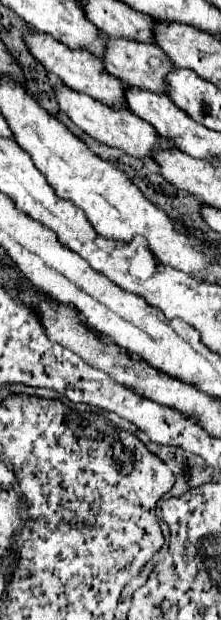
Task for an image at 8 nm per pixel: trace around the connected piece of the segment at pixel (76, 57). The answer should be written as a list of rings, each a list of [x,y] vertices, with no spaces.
[[[31,33],[25,37],[25,43],[31,51],[31,55],[41,61],[49,73],[57,75],[67,87],[79,91],[79,93],[85,93],[101,103],[109,103],[111,107],[119,107],[119,109],[127,109],[127,105],[123,103],[123,87],[125,83],[121,79],[115,79],[115,75],[103,71],[103,61],[97,59],[95,55],[91,55],[89,51],[73,51],[69,49],[67,45],[51,39],[51,35],[45,35],[45,33]]]

